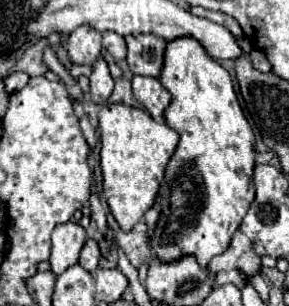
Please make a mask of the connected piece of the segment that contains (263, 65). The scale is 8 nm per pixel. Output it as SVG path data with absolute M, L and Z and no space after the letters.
M253 47L253 49L251 49L251 53L249 53L249 57L251 57L253 67L255 67L255 69L259 69L259 71L263 71L263 73L269 73L269 71L273 69L273 65L267 61L267 57L265 57L265 53L263 53L261 49Z

